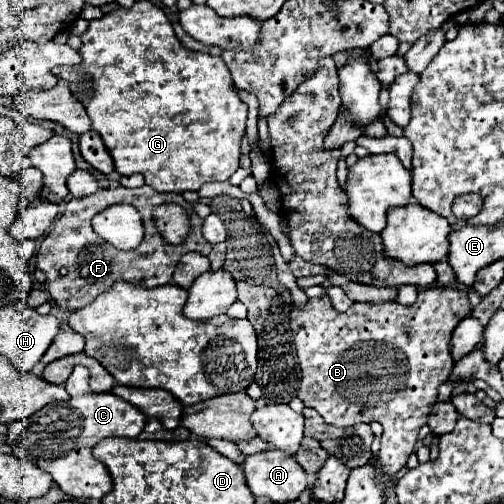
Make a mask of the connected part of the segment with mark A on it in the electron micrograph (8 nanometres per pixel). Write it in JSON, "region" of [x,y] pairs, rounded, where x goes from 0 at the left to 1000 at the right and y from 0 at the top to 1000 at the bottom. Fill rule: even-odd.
{"region":[[[524,895],[488,907],[484,938],[500,982],[532,986],[544,998],[583,994],[611,966],[607,938],[563,895]]]}

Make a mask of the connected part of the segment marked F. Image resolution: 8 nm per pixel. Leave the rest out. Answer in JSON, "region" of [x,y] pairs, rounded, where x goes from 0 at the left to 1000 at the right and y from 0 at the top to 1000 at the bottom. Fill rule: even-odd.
{"region":[[[282,367],[274,375],[254,375],[254,371],[202,375],[183,391],[143,395],[135,403],[123,431],[107,442],[107,454],[83,474],[79,494],[71,502],[71,530],[91,542],[87,573],[99,581],[103,597],[123,613],[151,617],[183,601],[194,585],[210,581],[230,558],[250,558],[274,569],[313,569],[313,565],[337,562],[345,530],[365,502],[377,502],[377,498],[389,498],[401,506],[417,502],[421,486],[401,470],[397,454],[401,454],[401,435],[381,419],[377,403],[369,403],[361,387],[313,383],[310,375],[294,367]],[[230,403],[266,407],[282,427],[282,442],[290,454],[286,478],[262,498],[238,498],[222,490],[218,482],[198,474],[198,466],[190,466],[183,454],[183,431],[202,423],[214,407],[230,407]],[[321,403],[349,403],[349,407],[369,411],[369,423],[377,435],[377,462],[369,466],[369,478],[357,486],[329,482],[310,450],[310,438],[302,435],[302,419]],[[119,534],[131,534],[135,542],[119,546]]]}

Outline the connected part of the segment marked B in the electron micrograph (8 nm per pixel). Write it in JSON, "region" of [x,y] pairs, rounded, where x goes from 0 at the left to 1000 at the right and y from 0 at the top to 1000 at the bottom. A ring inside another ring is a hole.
{"region":[[[873,565],[833,573],[825,601],[810,609],[786,597],[766,597],[750,605],[702,601],[694,617],[667,621],[647,585],[615,593],[603,613],[579,613],[575,621],[579,677],[599,732],[591,788],[603,796],[607,808],[627,812],[651,843],[690,847],[718,835],[754,835],[762,847],[754,919],[766,946],[778,946],[798,923],[806,923],[829,875],[829,855],[837,843],[845,843],[853,808],[869,792],[869,768],[897,740],[901,712],[893,708],[889,677],[909,637],[929,621],[933,609],[925,577]]]}

